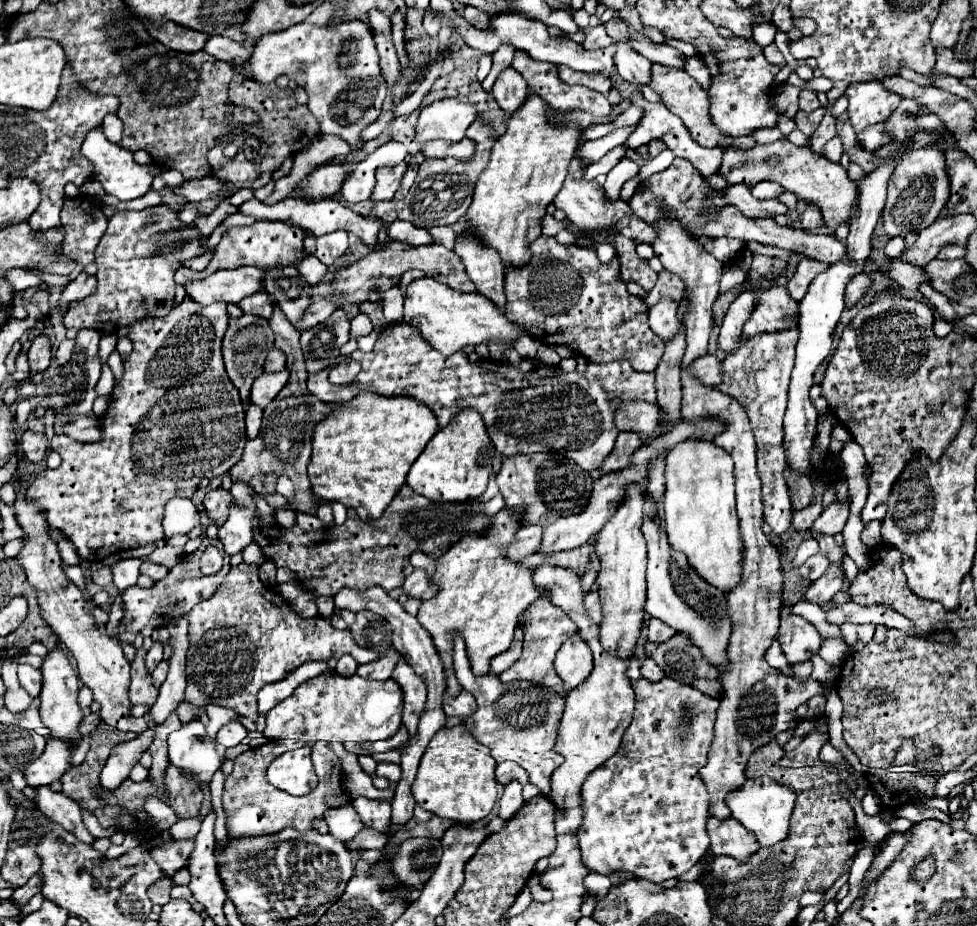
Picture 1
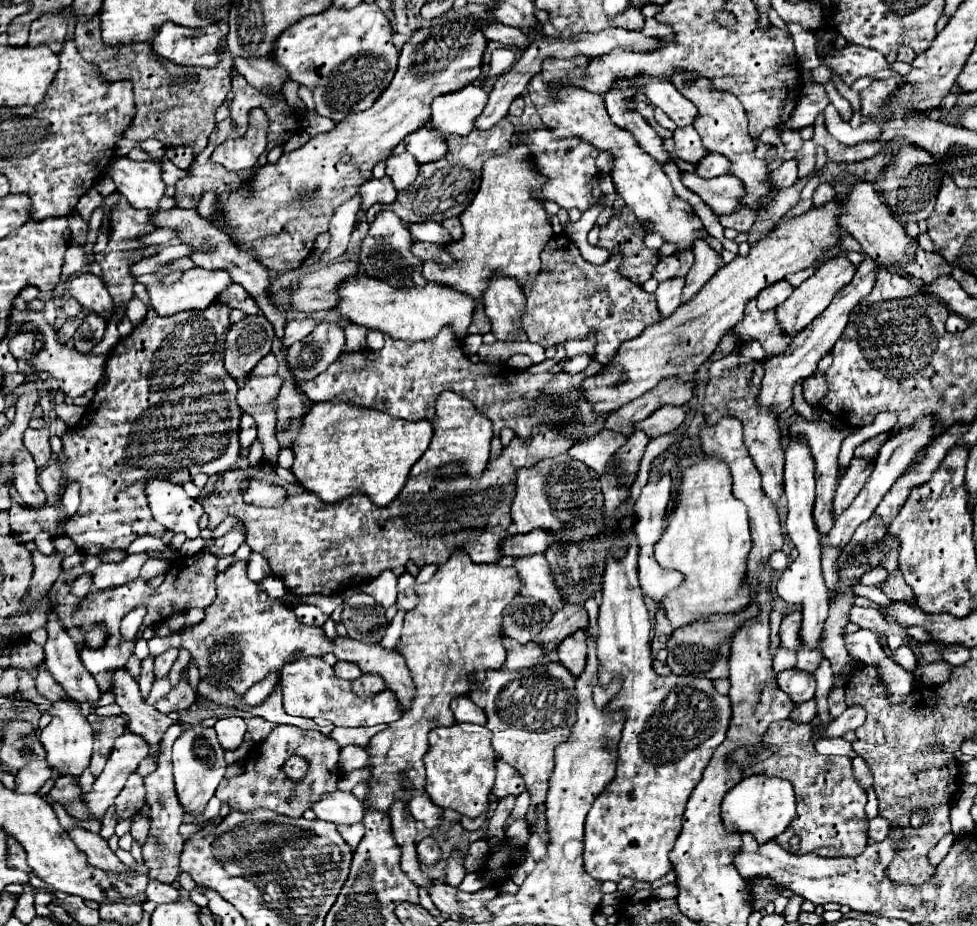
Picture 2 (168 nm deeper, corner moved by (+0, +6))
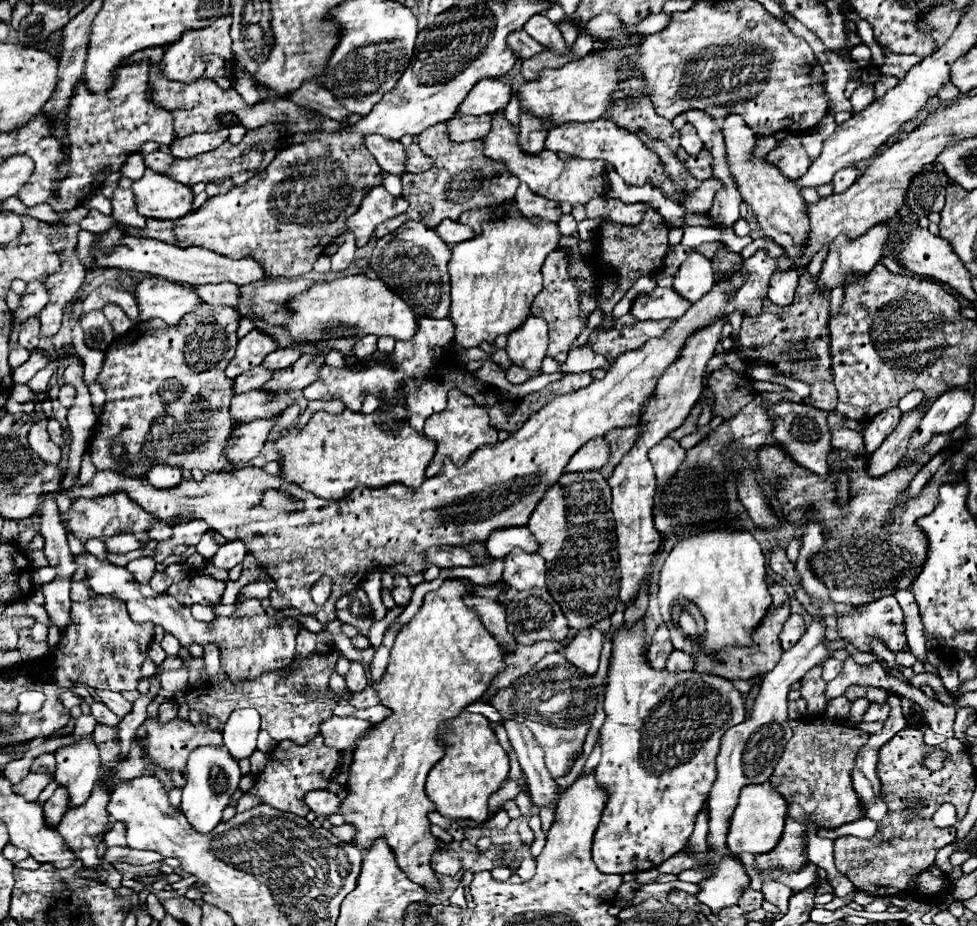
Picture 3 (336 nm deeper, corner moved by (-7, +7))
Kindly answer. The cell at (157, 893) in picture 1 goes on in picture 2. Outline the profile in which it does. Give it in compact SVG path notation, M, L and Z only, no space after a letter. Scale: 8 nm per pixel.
M174 723L168 733L164 735L164 741L160 745L160 757L158 757L158 767L152 775L148 775L144 779L146 785L146 803L150 809L150 819L152 819L152 841L148 841L148 845L144 845L142 855L146 865L150 867L150 877L164 881L164 883L172 883L178 877L178 861L180 861L180 849L184 845L184 839L178 833L178 827L182 823L184 817L184 809L180 807L180 801L176 801L176 793L174 793L174 779L172 779L172 745L174 741L182 735L184 727L180 723Z

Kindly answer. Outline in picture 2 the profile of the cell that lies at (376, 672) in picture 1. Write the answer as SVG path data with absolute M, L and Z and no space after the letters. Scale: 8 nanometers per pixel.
M364 673L362 677L358 677L356 681L352 681L352 691L358 695L358 697L374 697L378 693L382 693L386 689L382 677L376 677L372 673Z

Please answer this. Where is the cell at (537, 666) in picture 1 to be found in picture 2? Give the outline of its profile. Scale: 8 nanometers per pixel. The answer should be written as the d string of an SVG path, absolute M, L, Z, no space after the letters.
M504 639L504 647L506 647L506 663L504 669L508 671L516 671L516 669L524 669L524 667L532 667L536 665L536 661L546 661L546 659L556 659L556 651L552 653L544 653L544 649L540 649L534 643L510 643L510 639Z

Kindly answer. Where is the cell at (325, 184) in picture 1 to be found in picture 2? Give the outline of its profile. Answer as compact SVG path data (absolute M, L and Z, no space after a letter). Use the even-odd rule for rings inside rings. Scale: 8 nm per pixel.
M468 3L460 11L448 11L420 27L402 47L400 63L396 69L396 75L392 83L384 89L384 93L376 99L376 105L364 113L352 113L352 117L346 117L340 121L330 133L312 137L304 147L294 149L290 153L284 153L278 163L270 165L266 163L260 167L244 185L236 191L222 193L216 201L216 213L224 221L224 227L220 227L234 245L238 245L242 251L254 251L256 261L260 261L266 269L284 273L286 269L298 269L302 261L310 255L314 249L314 241L320 233L328 231L328 223L334 215L334 211L352 199L358 193L358 187L372 179L372 169L376 163L390 157L392 149L404 141L406 135L418 131L430 121L430 105L438 95L460 91L462 87L470 85L472 81L482 77L482 55L488 45L488 39L484 37L482 29L484 25L490 25L494 21L492 17L492 5L478 5ZM268 237L276 239L274 243L268 243Z

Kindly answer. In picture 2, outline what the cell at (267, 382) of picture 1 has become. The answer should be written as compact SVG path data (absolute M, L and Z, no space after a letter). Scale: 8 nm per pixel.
M278 375L272 377L250 377L242 383L236 403L238 407L252 415L258 427L258 439L264 445L264 461L278 461L278 439L276 439L276 407L274 399L282 387L282 379Z

